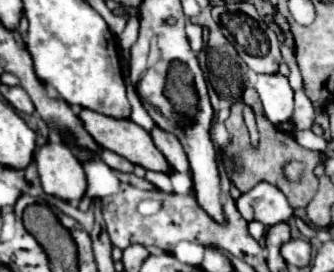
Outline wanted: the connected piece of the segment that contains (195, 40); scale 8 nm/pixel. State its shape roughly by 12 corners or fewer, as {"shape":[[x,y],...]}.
{"shape":[[186,23],[186,35],[192,51],[202,49],[202,27]]}

